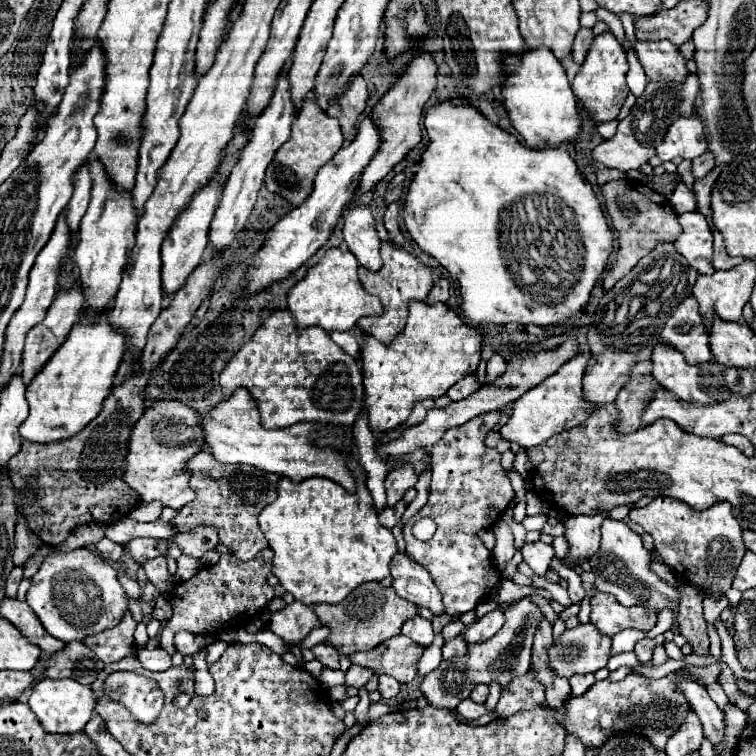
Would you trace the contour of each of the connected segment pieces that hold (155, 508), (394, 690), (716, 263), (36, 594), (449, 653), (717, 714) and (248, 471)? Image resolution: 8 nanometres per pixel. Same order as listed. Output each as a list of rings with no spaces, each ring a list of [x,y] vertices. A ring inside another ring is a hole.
[[[140,502],[140,508],[134,508],[134,510],[128,514],[128,518],[140,520],[140,522],[154,522],[154,520],[160,518],[162,508],[164,508],[162,502],[150,502],[150,504]]]
[[[386,674],[378,676],[378,680],[380,680],[378,692],[380,692],[382,700],[392,700],[392,698],[396,698],[396,694],[400,692],[400,684],[398,684],[396,680],[392,680],[392,676],[386,676]]]
[[[714,230],[714,256],[712,256],[714,270],[730,270],[730,268],[734,268],[734,266],[738,266],[742,262],[744,262],[744,258],[732,258],[732,256],[726,254],[722,236],[720,236],[720,232]]]
[[[86,548],[68,554],[50,552],[32,576],[26,602],[34,608],[42,626],[62,642],[84,640],[86,636],[114,628],[128,612],[128,596],[116,578],[116,570],[100,554]]]
[[[456,636],[454,640],[446,642],[444,648],[442,648],[442,654],[444,654],[444,660],[450,660],[454,656],[464,656],[468,652],[468,646],[464,644],[464,640],[460,640],[460,636]]]
[[[680,680],[680,688],[684,688],[684,696],[688,696],[694,712],[698,714],[704,728],[704,736],[714,744],[714,748],[718,748],[724,742],[724,712],[708,696],[704,686],[690,680]]]
[[[210,456],[210,464],[202,458],[196,468],[192,468],[192,490],[196,492],[194,502],[186,504],[178,516],[172,520],[180,532],[186,532],[198,524],[212,524],[218,528],[220,542],[230,548],[234,556],[240,560],[250,560],[256,556],[256,552],[264,550],[268,546],[260,526],[258,526],[258,514],[276,500],[276,484],[280,476],[272,476],[266,472],[260,472],[258,468],[248,468],[246,464],[220,464]]]

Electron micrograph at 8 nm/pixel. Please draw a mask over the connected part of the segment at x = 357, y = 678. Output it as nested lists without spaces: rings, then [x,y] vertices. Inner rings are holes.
[[[350,666],[350,670],[346,672],[346,682],[344,686],[354,686],[354,688],[362,688],[370,676],[374,676],[374,672],[368,672],[366,668],[360,668],[360,666]]]

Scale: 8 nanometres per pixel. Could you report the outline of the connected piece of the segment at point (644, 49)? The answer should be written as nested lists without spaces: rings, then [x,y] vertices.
[[[636,42],[636,56],[650,82],[676,82],[680,84],[688,76],[686,58],[680,50],[668,42]]]

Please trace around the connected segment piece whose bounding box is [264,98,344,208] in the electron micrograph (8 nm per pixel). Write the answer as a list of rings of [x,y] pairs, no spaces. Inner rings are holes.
[[[312,98],[306,100],[304,108],[300,110],[298,118],[292,124],[292,136],[278,148],[274,162],[266,170],[266,178],[264,178],[266,188],[286,198],[294,208],[300,206],[312,192],[312,184],[318,168],[334,158],[334,154],[342,148],[342,142],[344,140],[338,120],[324,114]]]

